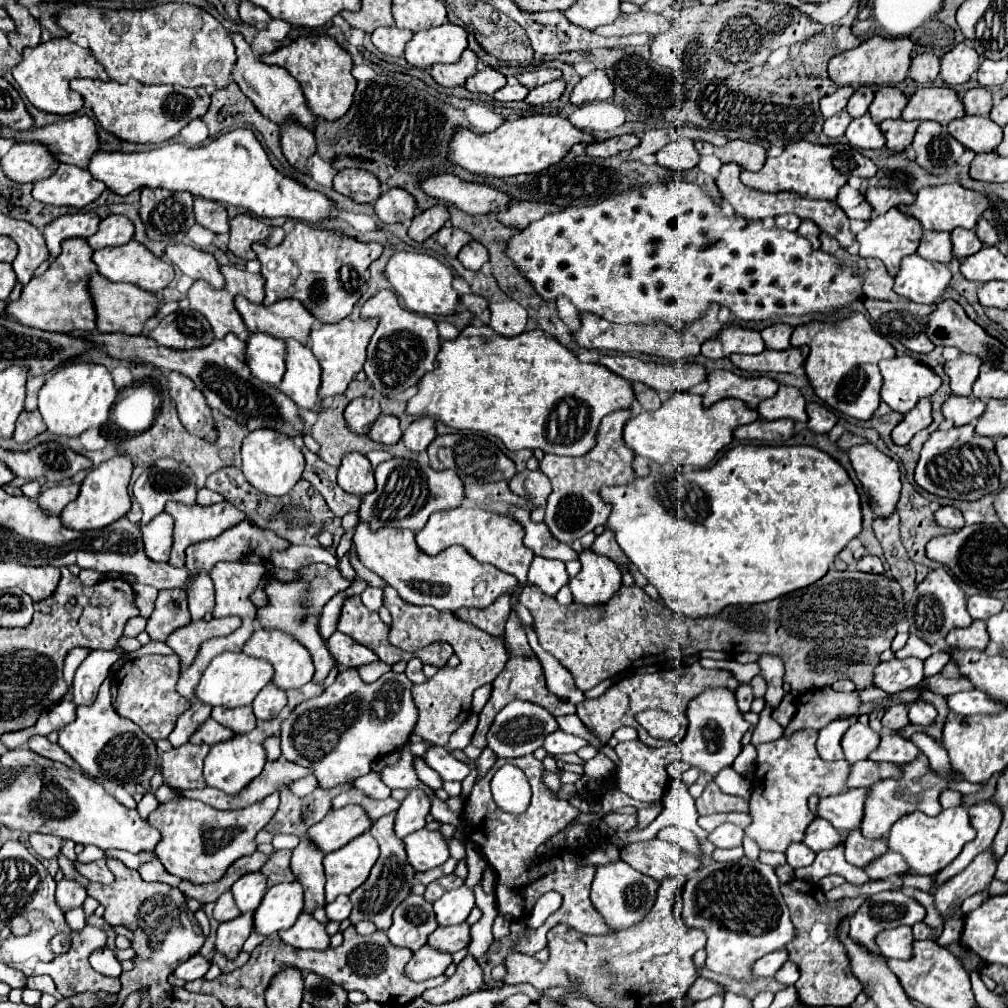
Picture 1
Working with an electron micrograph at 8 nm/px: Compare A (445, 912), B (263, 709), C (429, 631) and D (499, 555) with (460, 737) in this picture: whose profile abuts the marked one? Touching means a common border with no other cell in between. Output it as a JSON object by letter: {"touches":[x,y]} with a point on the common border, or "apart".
{"A":"apart","B":"apart","C":{"touches":[457,728]},"D":"apart"}

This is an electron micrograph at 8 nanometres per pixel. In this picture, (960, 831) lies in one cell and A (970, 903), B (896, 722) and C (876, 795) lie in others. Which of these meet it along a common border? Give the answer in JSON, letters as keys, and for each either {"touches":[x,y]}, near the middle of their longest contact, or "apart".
{"A":"apart","B":"apart","C":{"touches":[909,813]}}

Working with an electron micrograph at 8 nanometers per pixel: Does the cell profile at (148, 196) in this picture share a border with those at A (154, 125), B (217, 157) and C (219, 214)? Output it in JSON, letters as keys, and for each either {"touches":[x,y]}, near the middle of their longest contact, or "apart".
{"A":"apart","B":{"touches":[169,190]},"C":{"touches":[192,210]}}

